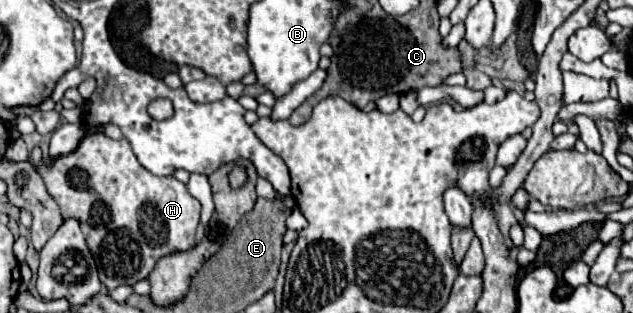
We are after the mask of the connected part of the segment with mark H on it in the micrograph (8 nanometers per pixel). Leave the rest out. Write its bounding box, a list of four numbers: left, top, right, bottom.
[29,132,201,290]

